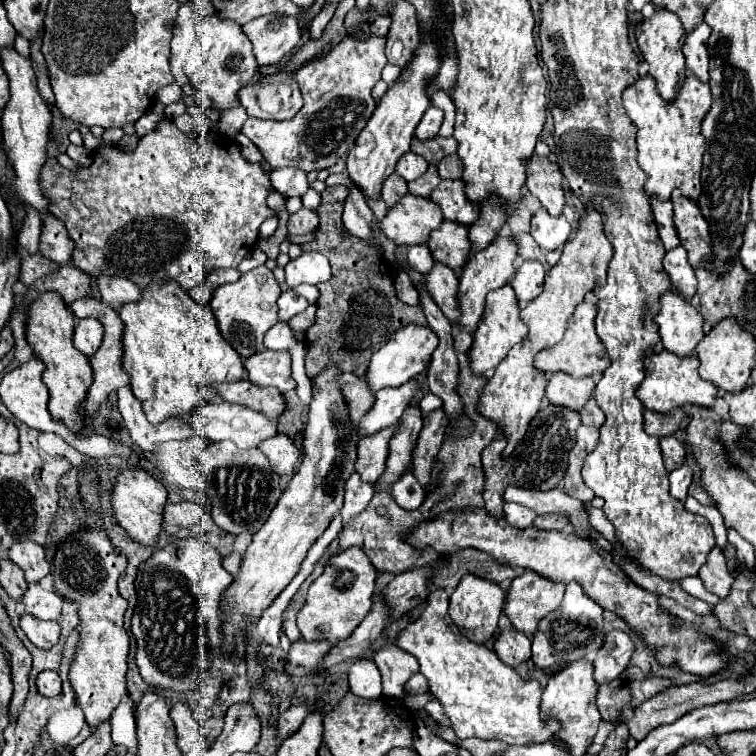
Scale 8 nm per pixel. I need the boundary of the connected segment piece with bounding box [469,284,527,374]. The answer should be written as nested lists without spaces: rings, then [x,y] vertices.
[[[505,284],[503,288],[489,292],[483,318],[473,334],[473,346],[469,352],[471,368],[479,374],[483,374],[487,368],[497,368],[497,364],[507,356],[507,352],[525,338],[525,334],[527,334],[527,326],[519,318],[519,306],[511,284]]]

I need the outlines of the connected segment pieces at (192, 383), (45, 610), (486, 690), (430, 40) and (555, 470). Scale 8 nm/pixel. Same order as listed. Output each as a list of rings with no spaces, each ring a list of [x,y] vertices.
[[[167,280],[167,282],[151,282],[149,286],[145,286],[145,288],[141,290],[141,300],[139,300],[139,302],[123,304],[123,306],[119,306],[117,312],[119,312],[119,318],[121,318],[123,326],[125,326],[125,334],[121,336],[121,340],[123,340],[123,370],[129,374],[129,378],[131,378],[131,390],[133,390],[133,394],[141,400],[143,412],[145,412],[145,416],[147,416],[149,422],[159,424],[159,422],[167,420],[169,416],[181,416],[183,412],[193,412],[193,410],[201,404],[201,400],[207,400],[207,398],[213,398],[213,396],[215,396],[213,388],[209,388],[207,384],[211,384],[211,382],[237,382],[237,380],[243,376],[243,370],[245,370],[245,368],[243,368],[243,360],[241,360],[241,356],[221,338],[211,306],[203,306],[203,304],[199,304],[199,302],[193,302],[193,298],[191,298],[181,286],[177,286],[177,282],[171,282],[171,280]]]
[[[29,582],[27,590],[21,598],[25,610],[37,618],[45,620],[59,620],[63,598],[51,590],[45,590],[39,582]]]
[[[435,588],[427,596],[427,606],[421,616],[411,622],[401,634],[397,636],[397,646],[409,654],[413,654],[419,662],[419,672],[427,678],[429,692],[441,702],[445,716],[451,722],[453,732],[457,738],[481,738],[481,740],[503,740],[507,744],[533,744],[551,740],[551,736],[559,730],[557,720],[543,722],[539,716],[539,702],[541,702],[541,686],[537,680],[521,680],[521,676],[505,666],[499,656],[483,644],[473,644],[465,638],[453,620],[447,614],[449,606],[449,592],[445,588]]]
[[[435,28],[429,32],[423,32],[421,46],[417,46],[417,58],[409,62],[405,70],[401,70],[399,80],[385,92],[385,96],[377,102],[377,108],[373,112],[373,118],[365,124],[365,130],[357,136],[357,142],[353,150],[347,156],[347,172],[355,186],[369,198],[381,196],[381,184],[383,180],[395,172],[397,160],[409,152],[409,144],[413,140],[415,128],[423,116],[423,112],[429,108],[429,96],[427,86],[431,80],[439,74],[443,58],[443,44],[439,36],[435,34]]]
[[[547,404],[545,410],[541,410],[537,418],[529,424],[523,440],[517,444],[517,448],[509,458],[501,456],[505,448],[503,438],[499,440],[495,438],[483,450],[483,472],[485,472],[483,500],[485,500],[485,508],[489,510],[489,514],[493,514],[493,518],[503,518],[503,492],[507,486],[517,486],[527,490],[531,488],[541,492],[557,488],[557,484],[563,480],[567,468],[567,454],[575,446],[579,426],[581,426],[579,412]]]

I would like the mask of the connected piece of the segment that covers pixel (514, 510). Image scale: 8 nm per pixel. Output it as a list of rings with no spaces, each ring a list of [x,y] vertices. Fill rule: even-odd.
[[[505,504],[505,520],[511,524],[511,526],[517,526],[517,528],[529,528],[533,524],[533,520],[537,518],[537,514],[521,504]]]

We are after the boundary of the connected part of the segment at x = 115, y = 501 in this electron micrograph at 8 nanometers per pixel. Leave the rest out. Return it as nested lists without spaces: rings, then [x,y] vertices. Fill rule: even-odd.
[[[129,464],[127,468],[119,470],[115,476],[115,484],[111,488],[111,508],[117,522],[127,530],[127,534],[145,546],[153,546],[161,536],[161,514],[167,502],[167,490],[161,482],[151,478],[145,470]]]

